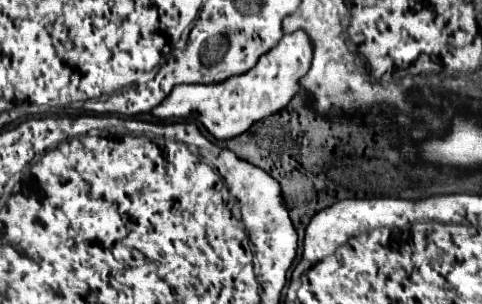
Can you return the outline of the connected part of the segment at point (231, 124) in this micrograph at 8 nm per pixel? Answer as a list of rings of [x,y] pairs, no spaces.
[[[294,31],[290,35],[284,35],[282,41],[260,57],[254,69],[250,69],[244,75],[230,77],[224,83],[216,85],[178,85],[172,89],[168,99],[160,103],[160,107],[152,109],[152,115],[158,119],[190,119],[200,121],[210,135],[216,139],[232,139],[236,135],[242,135],[252,127],[252,123],[274,115],[276,111],[282,111],[288,101],[298,93],[298,79],[300,75],[306,75],[310,69],[312,59],[312,45],[304,31]]]

